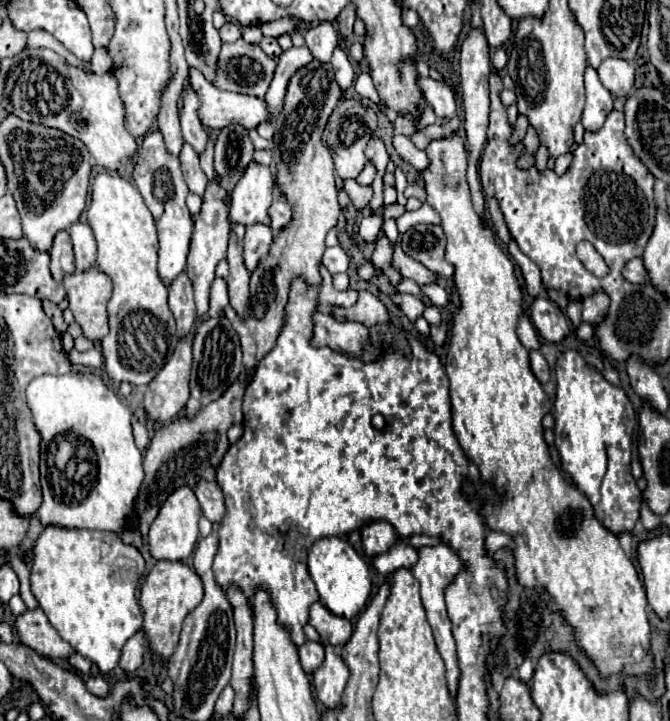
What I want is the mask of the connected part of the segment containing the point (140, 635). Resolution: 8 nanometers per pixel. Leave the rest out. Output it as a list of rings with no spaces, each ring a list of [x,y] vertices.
[[[136,631],[124,645],[122,655],[120,655],[120,667],[126,673],[134,673],[142,665],[142,655],[144,655],[144,631]]]

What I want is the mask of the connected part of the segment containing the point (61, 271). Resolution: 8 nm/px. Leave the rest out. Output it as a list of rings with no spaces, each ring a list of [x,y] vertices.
[[[66,229],[56,233],[52,249],[50,249],[50,273],[56,281],[62,281],[64,275],[72,273],[74,267],[74,251],[70,243],[70,235]]]

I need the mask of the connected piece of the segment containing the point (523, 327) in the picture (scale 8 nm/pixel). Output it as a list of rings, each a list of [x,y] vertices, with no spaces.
[[[524,315],[524,317],[520,319],[520,323],[518,323],[518,337],[520,337],[520,341],[522,341],[522,345],[524,345],[526,349],[540,349],[538,335],[536,335],[536,331],[534,331],[528,315]]]

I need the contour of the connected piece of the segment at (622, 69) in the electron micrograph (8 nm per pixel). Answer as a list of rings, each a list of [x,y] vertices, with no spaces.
[[[608,57],[600,63],[598,75],[602,85],[614,95],[614,97],[624,97],[634,85],[634,65],[626,59],[618,57]]]

